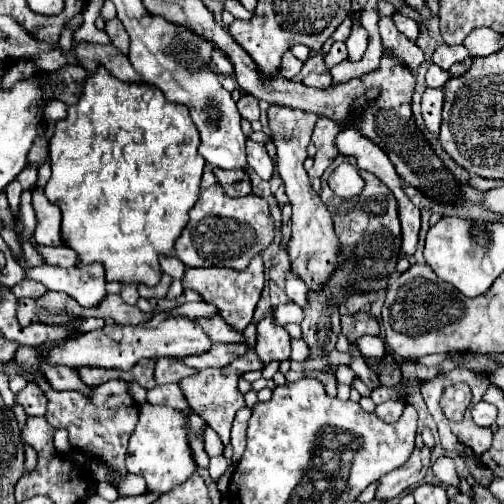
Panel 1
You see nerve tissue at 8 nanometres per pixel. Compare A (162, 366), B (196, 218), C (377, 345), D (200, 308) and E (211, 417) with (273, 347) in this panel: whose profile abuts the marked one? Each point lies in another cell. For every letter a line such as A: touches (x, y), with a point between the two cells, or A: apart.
A: apart
B: apart
C: apart
D: apart
E: touches (254, 346)

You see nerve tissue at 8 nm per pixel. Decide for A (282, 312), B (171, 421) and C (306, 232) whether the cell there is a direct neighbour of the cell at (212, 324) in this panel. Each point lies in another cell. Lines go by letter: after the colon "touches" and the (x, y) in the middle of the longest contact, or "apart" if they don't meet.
A: apart
B: apart
C: apart

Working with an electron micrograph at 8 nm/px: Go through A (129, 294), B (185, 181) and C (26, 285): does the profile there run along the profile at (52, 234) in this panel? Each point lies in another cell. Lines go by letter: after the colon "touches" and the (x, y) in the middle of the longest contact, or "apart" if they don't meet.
A: apart
B: touches (60, 214)
C: apart

